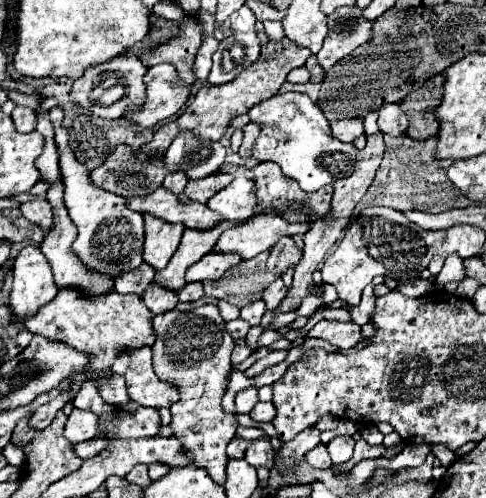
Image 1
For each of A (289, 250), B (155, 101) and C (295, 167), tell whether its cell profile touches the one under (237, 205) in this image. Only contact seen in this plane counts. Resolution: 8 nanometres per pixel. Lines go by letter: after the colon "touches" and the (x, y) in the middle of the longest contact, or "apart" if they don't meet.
A: apart
B: apart
C: apart

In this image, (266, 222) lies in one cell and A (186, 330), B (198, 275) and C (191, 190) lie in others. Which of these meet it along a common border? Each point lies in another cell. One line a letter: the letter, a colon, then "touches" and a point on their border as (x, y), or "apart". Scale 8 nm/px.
A: apart
B: touches (228, 253)
C: apart

